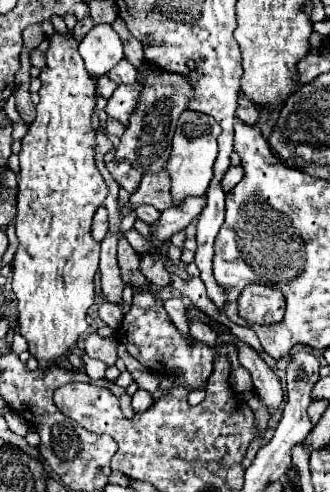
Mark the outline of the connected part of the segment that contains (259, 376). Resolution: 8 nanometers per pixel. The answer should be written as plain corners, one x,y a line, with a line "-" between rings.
240,341
238,351
240,351
238,359
250,371
254,389
256,389
262,405
266,405
268,409
280,409
284,403
284,391
280,387
276,373
260,359
260,355
250,345

